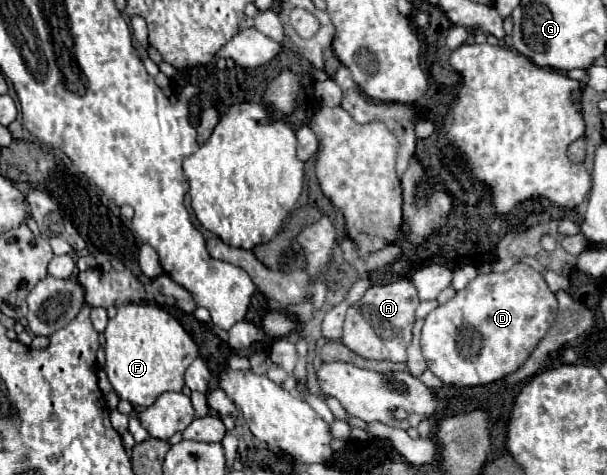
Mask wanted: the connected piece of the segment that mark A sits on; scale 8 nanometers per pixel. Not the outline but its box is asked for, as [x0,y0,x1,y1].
[341,277,419,363]

